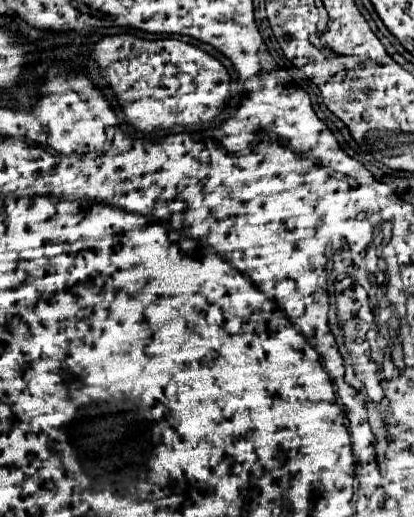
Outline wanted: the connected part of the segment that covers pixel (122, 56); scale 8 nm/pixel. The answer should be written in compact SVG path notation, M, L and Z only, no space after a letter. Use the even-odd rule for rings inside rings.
M135 35L103 37L93 49L93 59L99 63L101 75L109 79L109 87L115 91L129 125L133 125L143 133L151 133L157 129L171 129L175 125L185 127L195 123L209 123L215 117L219 117L229 95L231 79L227 69L209 53L179 39L145 41Z

